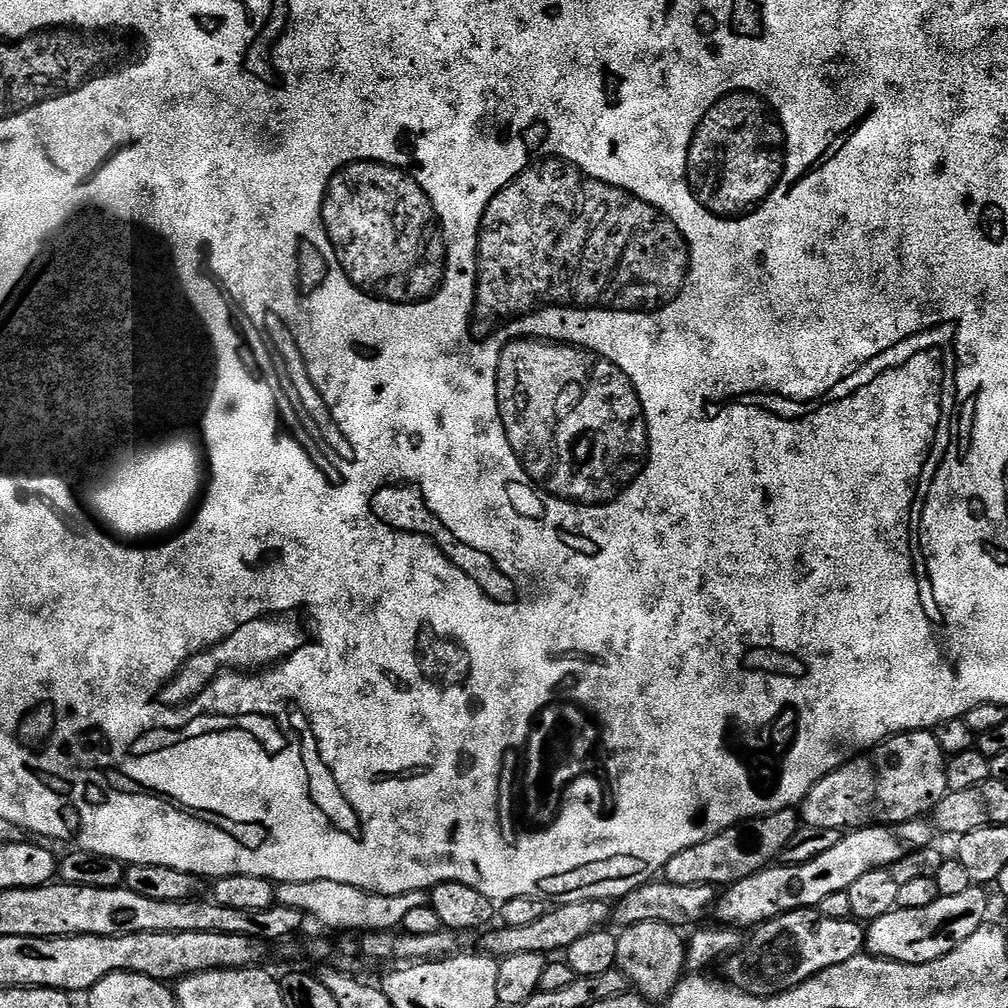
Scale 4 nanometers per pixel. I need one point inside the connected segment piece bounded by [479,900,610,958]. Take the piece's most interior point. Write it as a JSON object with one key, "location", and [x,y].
{"location":[558,929]}

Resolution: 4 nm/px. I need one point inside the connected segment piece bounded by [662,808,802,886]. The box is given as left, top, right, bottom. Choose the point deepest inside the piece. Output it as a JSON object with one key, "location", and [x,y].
{"location":[723,860]}

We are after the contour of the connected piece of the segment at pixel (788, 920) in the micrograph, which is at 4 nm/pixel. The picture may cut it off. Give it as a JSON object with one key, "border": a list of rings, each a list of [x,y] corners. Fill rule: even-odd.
{"border":[[[799,908],[759,925],[742,947],[723,961],[727,983],[751,996],[777,996],[797,988],[827,968],[842,966],[865,951],[865,925],[855,918],[826,918],[814,908]]]}

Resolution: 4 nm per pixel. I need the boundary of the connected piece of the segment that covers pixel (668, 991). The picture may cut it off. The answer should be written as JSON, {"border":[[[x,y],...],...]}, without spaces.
{"border":[[[638,922],[634,926],[623,929],[617,935],[616,941],[618,942],[616,967],[623,972],[629,985],[649,1002],[655,1002],[655,1000],[667,1001],[672,995],[673,989],[679,984],[686,968],[687,943],[681,931],[666,925],[666,922]]]}

